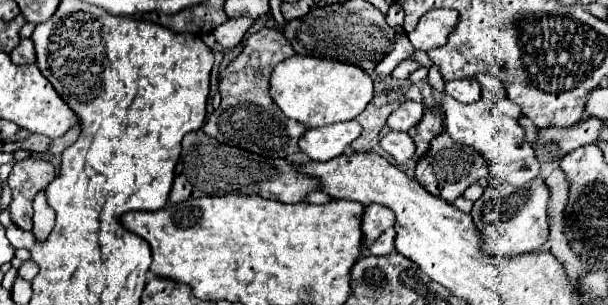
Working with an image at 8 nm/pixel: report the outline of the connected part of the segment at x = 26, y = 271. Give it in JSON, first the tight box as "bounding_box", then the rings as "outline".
{"bounding_box":[18,259,38,283],"outline":[[[32,259],[24,261],[22,267],[18,269],[18,277],[22,277],[22,279],[28,281],[28,283],[32,283],[32,279],[36,277],[36,273],[38,273],[38,265],[36,265]]]}

